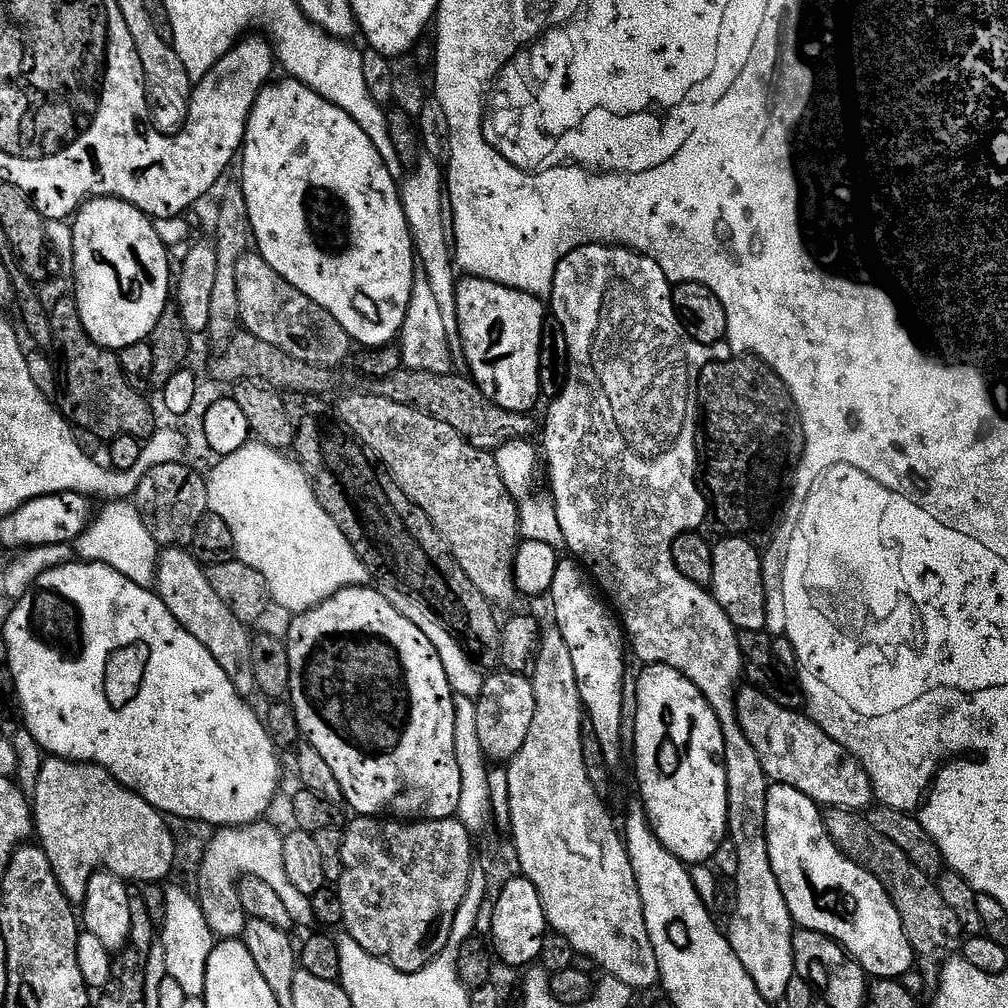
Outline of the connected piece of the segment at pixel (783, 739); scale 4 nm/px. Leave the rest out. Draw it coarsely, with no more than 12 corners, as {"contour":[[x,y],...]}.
{"contour":[[741,691],[740,724],[772,784],[868,810],[867,767],[811,716]]}

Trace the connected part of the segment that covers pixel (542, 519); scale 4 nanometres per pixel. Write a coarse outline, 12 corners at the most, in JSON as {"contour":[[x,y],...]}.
{"contour":[[537,445],[495,449],[524,540],[568,543]]}

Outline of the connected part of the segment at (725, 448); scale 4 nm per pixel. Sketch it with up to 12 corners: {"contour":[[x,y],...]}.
{"contour":[[755,358],[704,367],[711,515],[765,546],[804,459],[800,411]]}

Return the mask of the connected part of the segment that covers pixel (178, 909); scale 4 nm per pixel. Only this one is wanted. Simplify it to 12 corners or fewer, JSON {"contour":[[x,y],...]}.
{"contour":[[169,883],[166,970],[187,997],[203,997],[218,940],[191,891]]}

